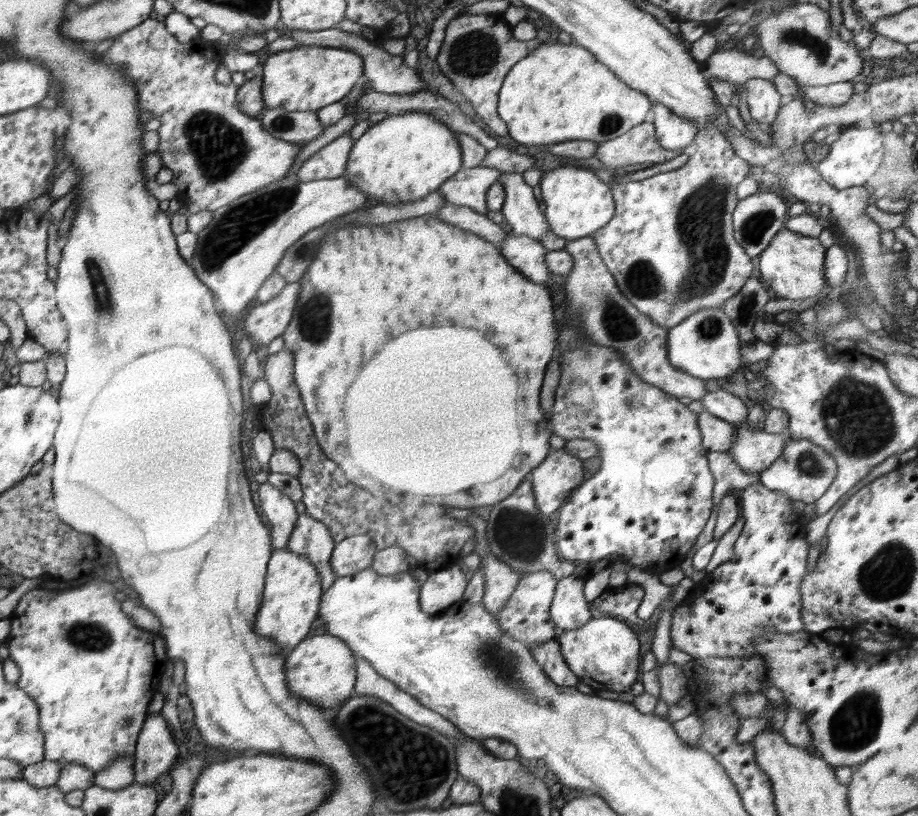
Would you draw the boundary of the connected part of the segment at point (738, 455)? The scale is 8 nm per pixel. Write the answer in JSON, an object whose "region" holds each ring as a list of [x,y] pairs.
{"region":[[[747,419],[734,425],[736,438],[728,452],[744,472],[766,470],[779,458],[788,442],[786,434],[771,434],[764,429],[752,430]]]}

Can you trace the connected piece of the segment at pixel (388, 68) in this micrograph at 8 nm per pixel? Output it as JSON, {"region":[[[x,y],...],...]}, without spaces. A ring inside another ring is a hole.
{"region":[[[337,26],[326,30],[305,31],[297,28],[288,28],[282,32],[282,35],[287,35],[296,40],[299,46],[316,45],[323,47],[336,47],[348,49],[349,51],[359,53],[363,58],[364,74],[369,78],[372,84],[371,88],[375,91],[386,94],[414,94],[425,89],[421,83],[421,78],[416,74],[412,67],[406,66],[403,61],[403,55],[391,55],[382,49],[381,46],[376,46],[370,40],[364,39],[361,35],[356,35],[350,32],[344,32]]]}

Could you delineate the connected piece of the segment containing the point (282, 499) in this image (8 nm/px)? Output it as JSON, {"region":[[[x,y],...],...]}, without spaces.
{"region":[[[268,482],[261,484],[258,492],[262,512],[266,514],[268,522],[272,524],[272,531],[270,531],[272,548],[273,550],[286,548],[299,517],[295,502],[292,502],[289,496]]]}

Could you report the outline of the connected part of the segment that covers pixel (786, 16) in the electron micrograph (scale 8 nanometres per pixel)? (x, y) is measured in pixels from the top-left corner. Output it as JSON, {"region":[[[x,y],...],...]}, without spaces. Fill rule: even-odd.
{"region":[[[793,2],[790,9],[785,9],[776,13],[768,19],[760,22],[754,33],[764,49],[765,56],[768,57],[782,74],[788,74],[794,78],[798,85],[822,86],[839,82],[853,82],[853,78],[862,73],[862,57],[860,57],[860,49],[855,43],[846,43],[842,41],[838,35],[838,30],[831,29],[831,20],[829,12],[824,10],[824,6],[814,2]]]}

